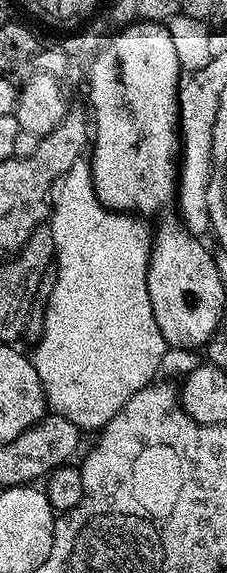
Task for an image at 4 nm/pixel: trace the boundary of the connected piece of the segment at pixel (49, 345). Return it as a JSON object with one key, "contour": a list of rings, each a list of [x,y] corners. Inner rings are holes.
{"contour":[[[88,158],[77,159],[75,165],[71,165],[71,169],[67,169],[67,173],[63,173],[63,175],[65,183],[61,183],[61,187],[57,187],[57,204],[51,207],[51,214],[47,220],[47,226],[51,229],[57,250],[55,256],[57,280],[53,283],[53,292],[50,293],[49,304],[45,307],[45,328],[41,331],[41,340],[38,341],[37,348],[31,351],[31,358],[39,373],[39,381],[45,390],[45,402],[48,410],[52,414],[62,415],[67,421],[74,423],[82,432],[93,431],[92,433],[97,433],[107,425],[107,421],[111,421],[111,417],[115,417],[115,413],[119,413],[123,409],[123,405],[127,405],[127,401],[132,395],[139,393],[139,389],[149,386],[158,378],[157,370],[160,369],[161,362],[165,359],[167,344],[159,325],[155,321],[155,313],[151,307],[151,293],[147,285],[149,257],[153,253],[155,235],[151,227],[149,231],[148,225],[145,224],[148,222],[144,218],[133,213],[111,211],[101,204],[93,188],[93,168]]]}

